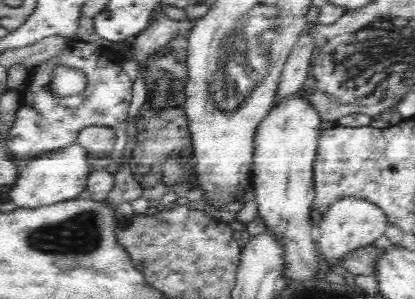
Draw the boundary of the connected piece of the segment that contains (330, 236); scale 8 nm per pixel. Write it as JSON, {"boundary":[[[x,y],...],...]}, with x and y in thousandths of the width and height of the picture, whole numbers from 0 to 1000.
{"boundary":[[[824,652],[786,696],[786,709],[771,716],[759,759],[759,809],[766,816],[786,876],[812,883],[814,863],[843,833],[894,819],[896,809],[925,789],[935,732],[930,709],[908,689],[892,662],[872,662],[867,652]]]}

